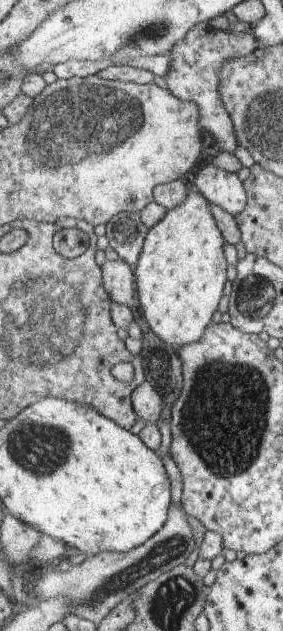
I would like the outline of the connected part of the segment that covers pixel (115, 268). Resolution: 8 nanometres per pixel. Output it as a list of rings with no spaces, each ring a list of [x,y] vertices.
[[[118,258],[106,261],[101,267],[104,277],[104,288],[112,302],[135,307],[136,272],[135,268]]]

